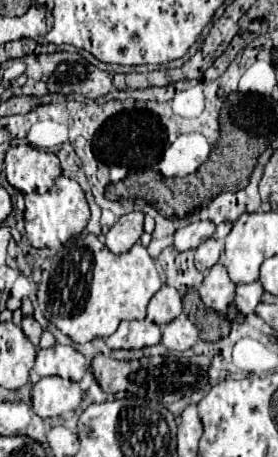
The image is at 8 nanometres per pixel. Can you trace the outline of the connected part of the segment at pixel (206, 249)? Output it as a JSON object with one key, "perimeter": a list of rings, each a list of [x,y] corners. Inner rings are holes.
{"perimeter":[[[207,239],[205,243],[201,243],[195,249],[195,267],[201,273],[205,273],[207,269],[211,269],[219,261],[221,251],[223,251],[223,241],[219,241],[219,239]]]}

